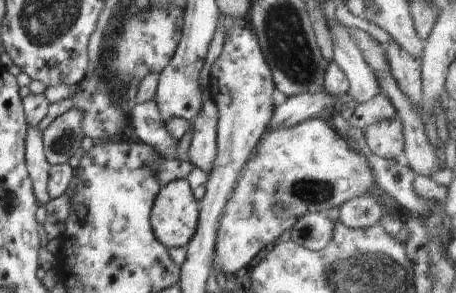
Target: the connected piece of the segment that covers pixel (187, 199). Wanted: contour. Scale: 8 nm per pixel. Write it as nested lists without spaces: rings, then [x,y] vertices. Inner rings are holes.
[[[186,179],[162,187],[151,211],[152,231],[166,248],[187,247],[196,234],[200,202],[192,195]]]

